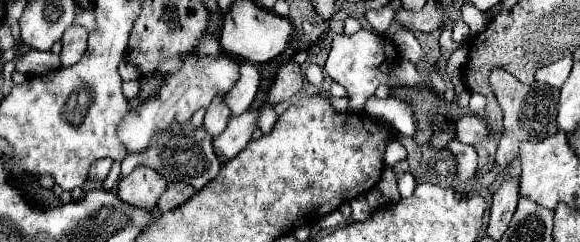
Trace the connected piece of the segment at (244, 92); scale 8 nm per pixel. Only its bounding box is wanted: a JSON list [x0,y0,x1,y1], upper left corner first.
[224,62,260,114]

